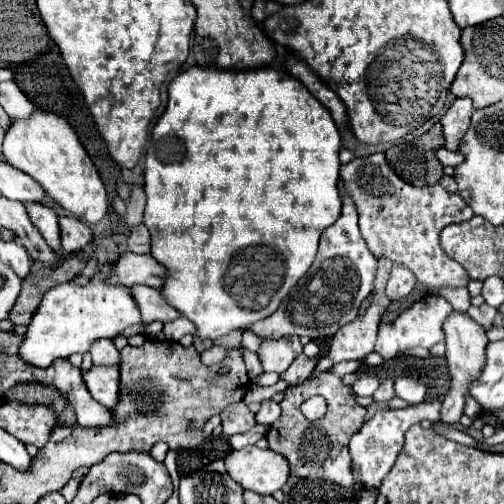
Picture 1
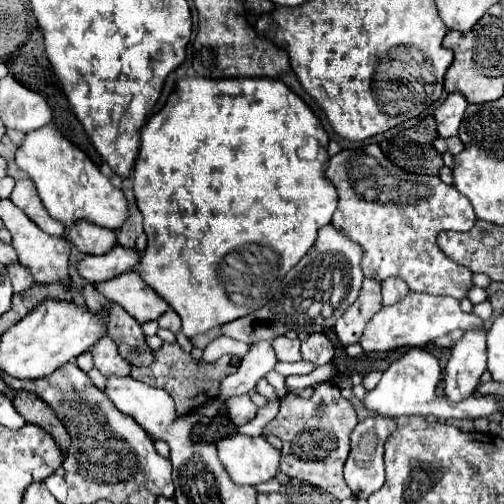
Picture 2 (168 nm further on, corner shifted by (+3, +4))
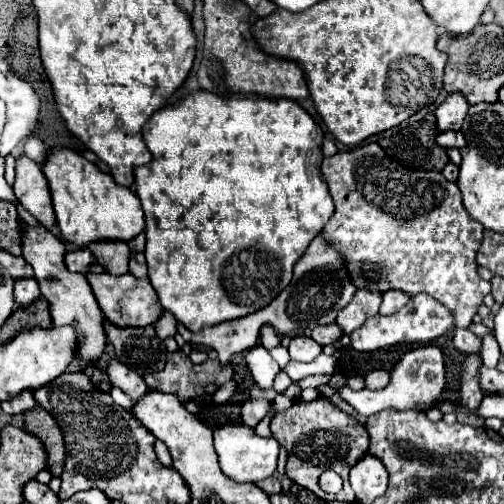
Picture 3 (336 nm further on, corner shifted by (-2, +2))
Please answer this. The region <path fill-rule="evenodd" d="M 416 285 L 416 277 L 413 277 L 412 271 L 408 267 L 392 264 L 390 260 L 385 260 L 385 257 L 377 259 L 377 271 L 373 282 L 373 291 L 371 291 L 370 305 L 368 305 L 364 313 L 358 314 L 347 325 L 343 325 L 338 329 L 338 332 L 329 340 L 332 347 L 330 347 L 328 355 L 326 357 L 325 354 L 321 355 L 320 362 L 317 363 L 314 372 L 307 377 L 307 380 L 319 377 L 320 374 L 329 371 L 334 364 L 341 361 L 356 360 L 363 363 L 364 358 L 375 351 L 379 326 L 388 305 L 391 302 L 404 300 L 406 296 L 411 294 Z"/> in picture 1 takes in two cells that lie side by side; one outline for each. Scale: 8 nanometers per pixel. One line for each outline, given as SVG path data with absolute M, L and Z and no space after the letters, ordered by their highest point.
M385 257L377 259L377 271L373 282L373 291L371 291L372 299L370 299L370 305L368 305L364 313L358 314L357 317L351 319L347 325L343 325L338 329L338 332L329 340L329 343L332 343L332 347L330 347L328 355L326 355L326 357L325 354L321 355L320 362L317 363L314 372L307 377L307 380L319 377L320 374L329 371L334 364L341 361L356 360L363 363L364 358L367 357L369 353L375 351L377 334L379 326L382 323L381 319L386 312L386 308L388 308L388 305L391 303L385 293L385 288L392 266L392 262L385 260Z
M393 264L385 293L391 302L404 300L406 296L411 294L416 285L416 277L413 277L412 271L408 267Z

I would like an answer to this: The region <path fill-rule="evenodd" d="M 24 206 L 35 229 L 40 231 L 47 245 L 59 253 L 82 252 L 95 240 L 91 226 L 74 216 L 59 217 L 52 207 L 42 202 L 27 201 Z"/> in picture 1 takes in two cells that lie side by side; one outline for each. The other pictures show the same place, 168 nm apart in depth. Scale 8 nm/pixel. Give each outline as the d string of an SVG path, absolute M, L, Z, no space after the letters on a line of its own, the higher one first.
M27 201L24 203L28 217L37 231L40 231L42 237L47 241L51 249L61 250L61 234L59 228L59 216L56 211L42 202Z
M74 216L59 217L61 250L65 254L82 252L88 243L95 240L95 233L89 224Z

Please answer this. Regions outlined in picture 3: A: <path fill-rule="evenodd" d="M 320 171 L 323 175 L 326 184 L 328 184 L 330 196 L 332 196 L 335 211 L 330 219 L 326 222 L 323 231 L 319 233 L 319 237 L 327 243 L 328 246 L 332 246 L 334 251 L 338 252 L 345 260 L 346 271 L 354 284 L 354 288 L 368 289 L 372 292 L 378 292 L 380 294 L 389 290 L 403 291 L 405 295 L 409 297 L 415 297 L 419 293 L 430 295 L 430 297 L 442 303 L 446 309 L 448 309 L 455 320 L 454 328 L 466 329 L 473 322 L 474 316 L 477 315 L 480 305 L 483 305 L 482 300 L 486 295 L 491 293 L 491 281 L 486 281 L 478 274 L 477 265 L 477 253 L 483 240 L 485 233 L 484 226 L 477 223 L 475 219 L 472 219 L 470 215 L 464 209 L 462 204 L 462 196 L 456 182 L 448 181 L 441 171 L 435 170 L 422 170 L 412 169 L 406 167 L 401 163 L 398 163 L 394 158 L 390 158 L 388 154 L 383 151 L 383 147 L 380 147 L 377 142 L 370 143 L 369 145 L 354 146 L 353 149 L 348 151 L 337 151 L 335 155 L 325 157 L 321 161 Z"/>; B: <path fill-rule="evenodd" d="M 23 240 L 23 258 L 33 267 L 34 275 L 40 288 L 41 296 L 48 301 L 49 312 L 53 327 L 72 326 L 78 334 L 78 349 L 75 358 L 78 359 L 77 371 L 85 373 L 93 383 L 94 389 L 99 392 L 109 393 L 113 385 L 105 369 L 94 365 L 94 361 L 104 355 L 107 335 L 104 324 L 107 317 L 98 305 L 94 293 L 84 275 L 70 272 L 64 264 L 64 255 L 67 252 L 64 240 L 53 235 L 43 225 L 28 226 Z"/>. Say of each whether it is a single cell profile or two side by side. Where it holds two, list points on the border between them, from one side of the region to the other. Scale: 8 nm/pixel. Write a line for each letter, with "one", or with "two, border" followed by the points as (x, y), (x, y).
A: one
B: one

